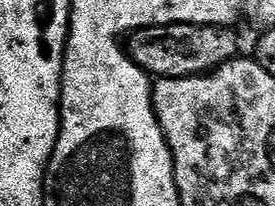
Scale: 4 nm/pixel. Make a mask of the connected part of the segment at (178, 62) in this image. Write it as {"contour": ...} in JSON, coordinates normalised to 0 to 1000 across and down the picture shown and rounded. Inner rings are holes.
{"contour":[[[585,117],[564,136],[513,136],[469,180],[465,267],[495,320],[560,379],[669,379],[673,369],[735,369],[778,350],[869,267],[865,175],[836,126],[789,117]]]}

